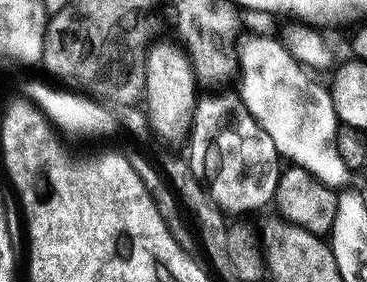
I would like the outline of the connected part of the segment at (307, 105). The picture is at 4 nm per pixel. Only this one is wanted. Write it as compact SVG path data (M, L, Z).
M264 36L261 40L248 40L244 49L239 49L238 64L240 60L240 89L238 95L248 112L270 134L274 146L279 150L285 161L291 162L295 167L306 168L326 185L332 180L344 180L350 176L350 169L342 162L342 154L338 154L336 145L336 107L332 101L331 91L324 88L316 80L311 80L309 69L301 64L296 57L291 56L287 47L270 37Z

